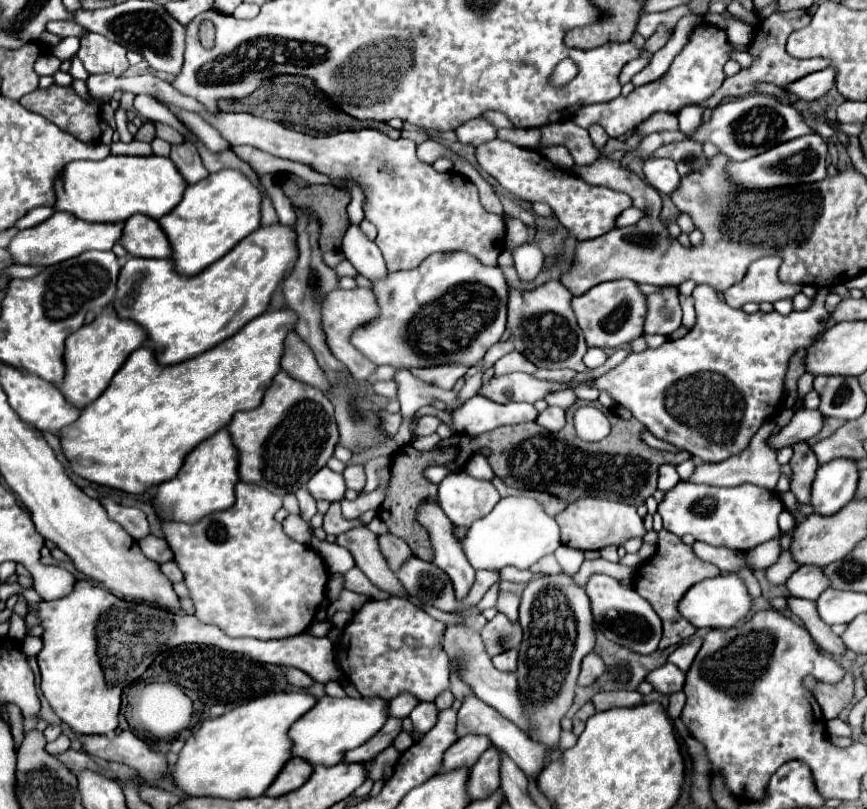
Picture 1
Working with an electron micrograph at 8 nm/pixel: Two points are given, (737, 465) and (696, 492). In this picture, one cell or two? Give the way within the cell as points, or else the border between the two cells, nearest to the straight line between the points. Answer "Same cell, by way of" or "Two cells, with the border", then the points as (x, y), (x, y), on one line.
Two cells, with the border (690, 480), (693, 483), (704, 483), (721, 487), (736, 487), (743, 483), (752, 483), (757, 485), (757, 487), (774, 491)

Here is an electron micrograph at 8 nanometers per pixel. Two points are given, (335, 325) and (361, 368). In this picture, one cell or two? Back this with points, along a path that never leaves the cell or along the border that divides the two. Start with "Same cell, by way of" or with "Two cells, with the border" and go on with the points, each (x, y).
Same cell, by way of (356, 358)

